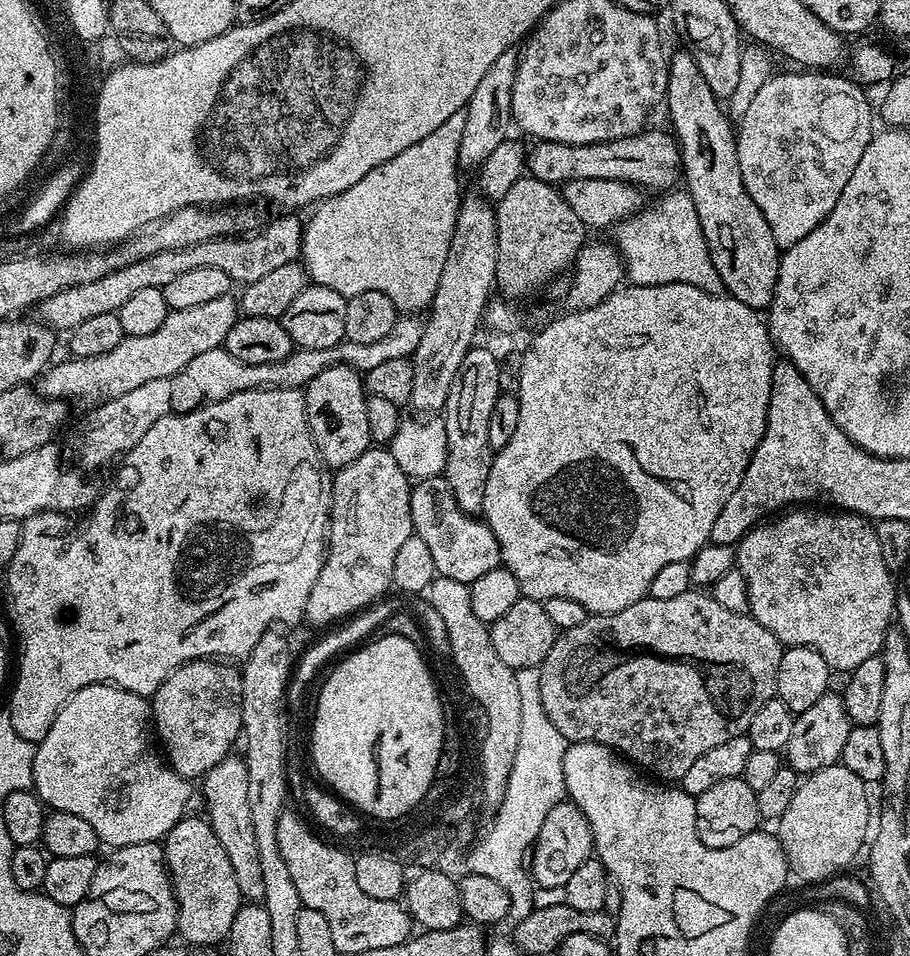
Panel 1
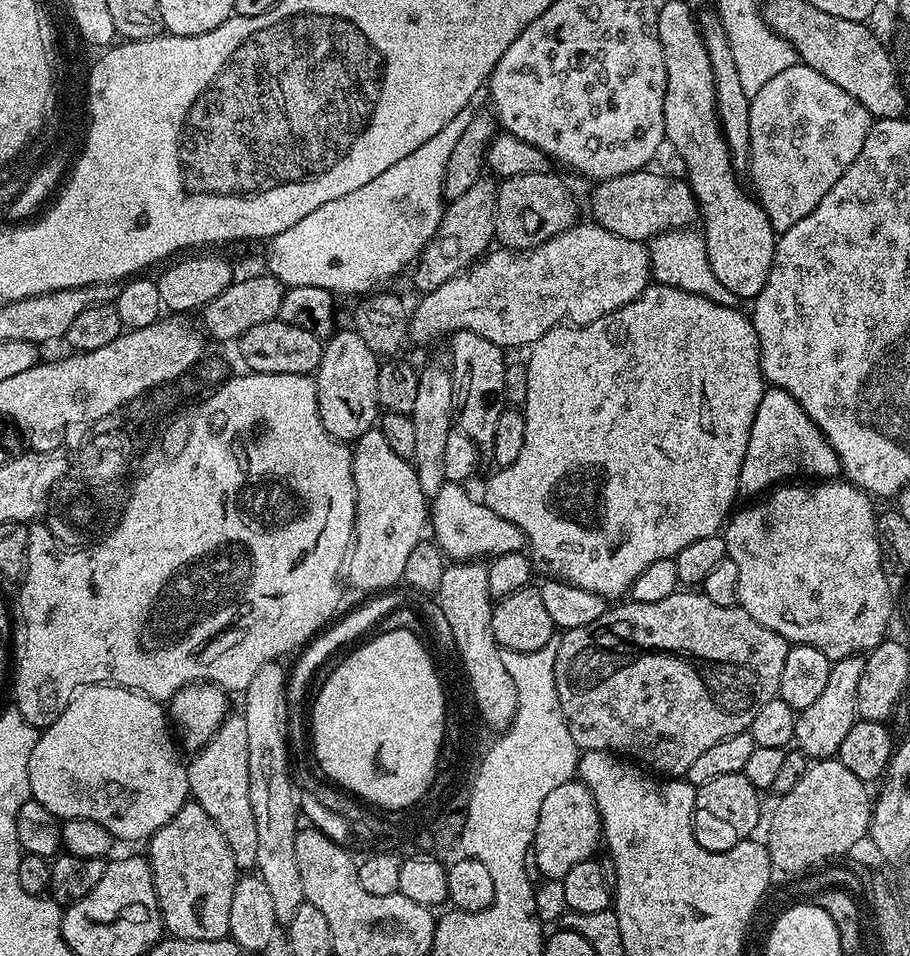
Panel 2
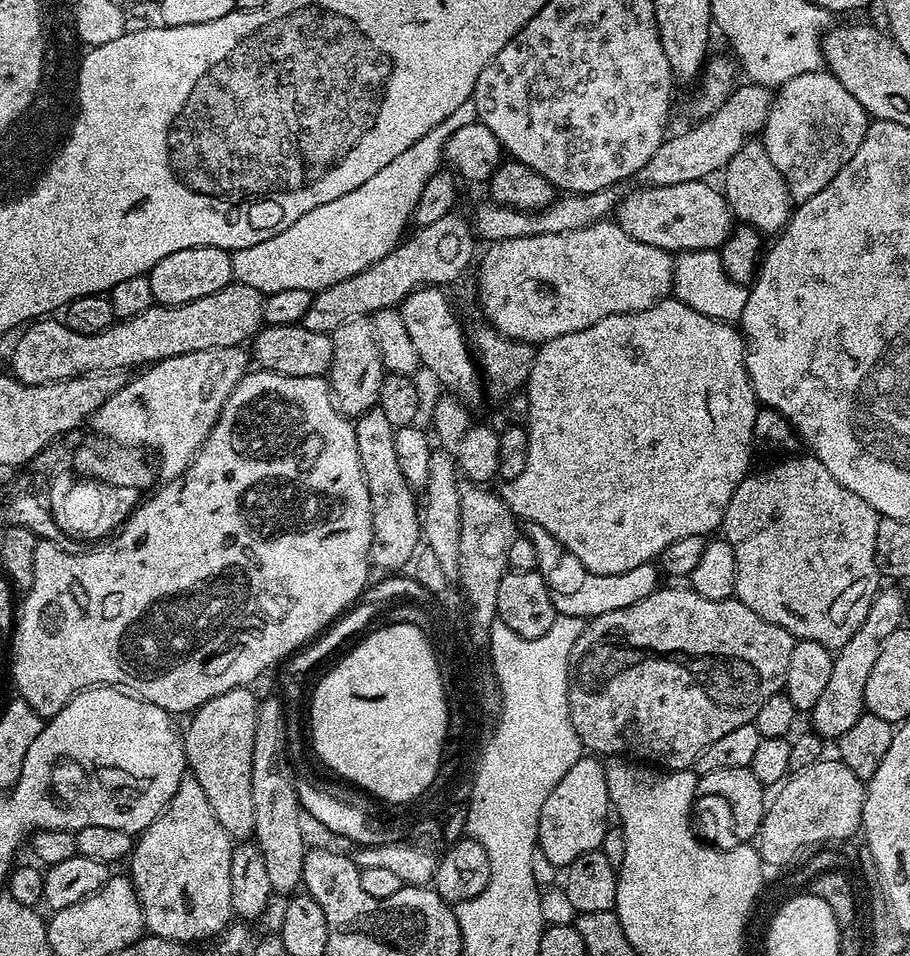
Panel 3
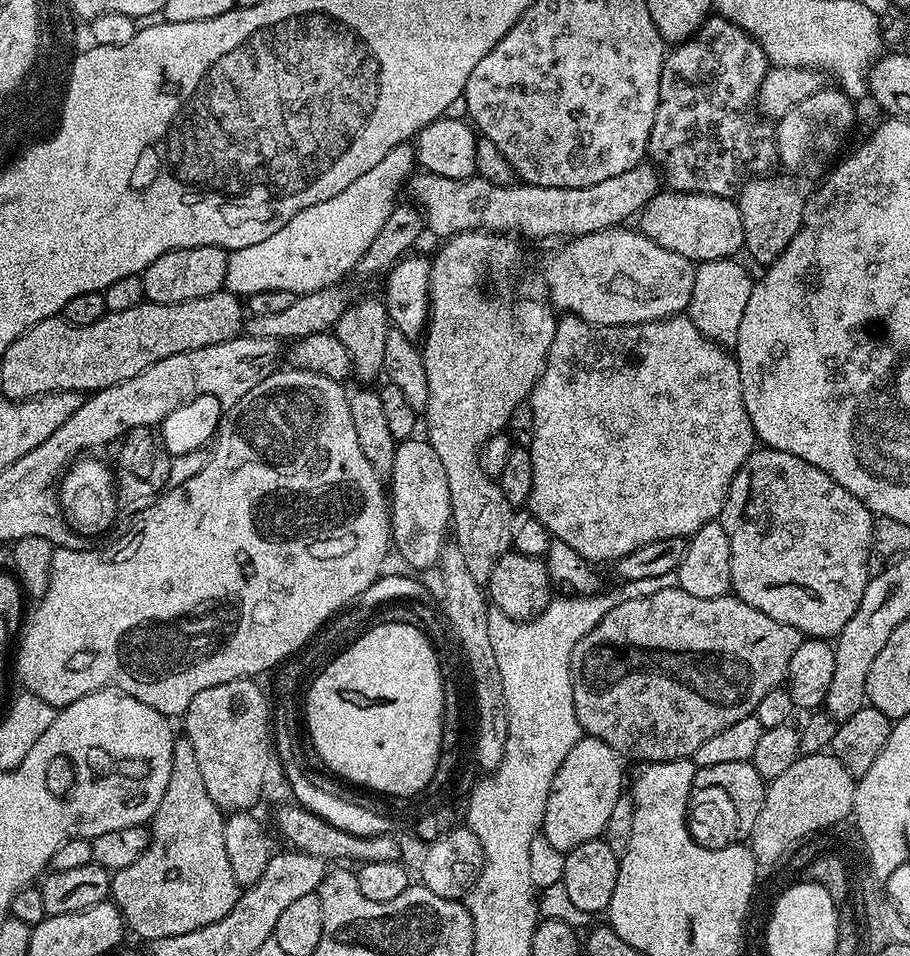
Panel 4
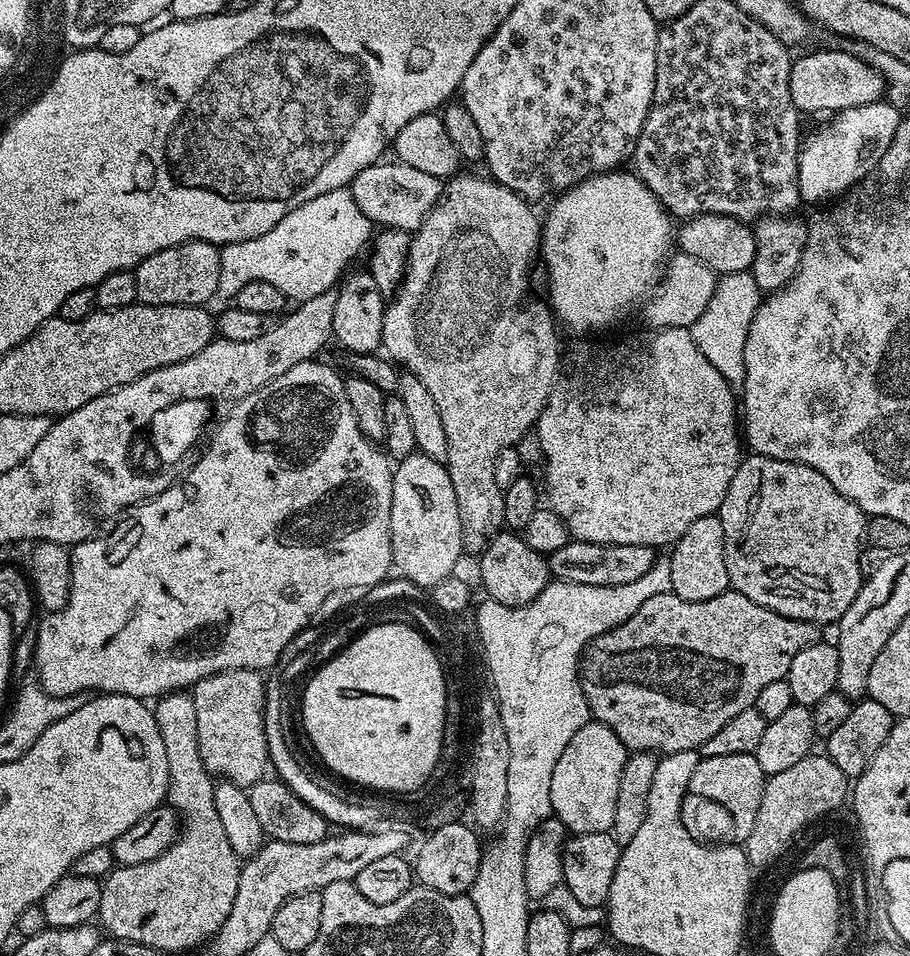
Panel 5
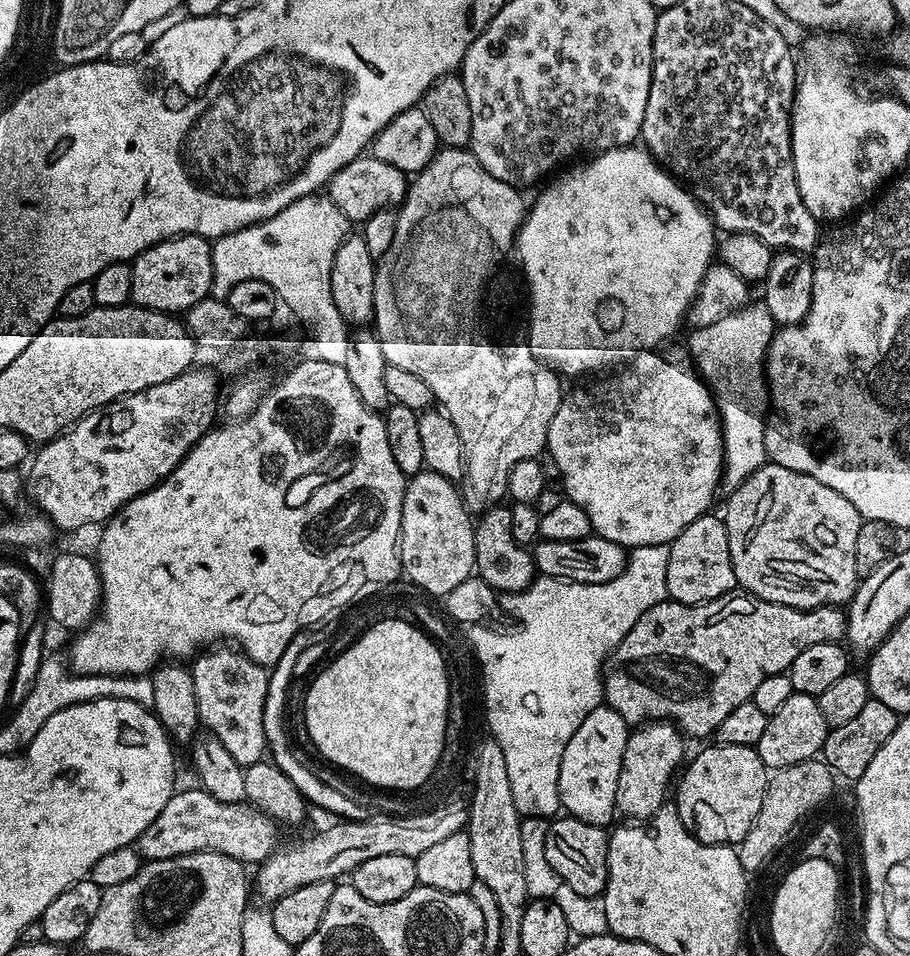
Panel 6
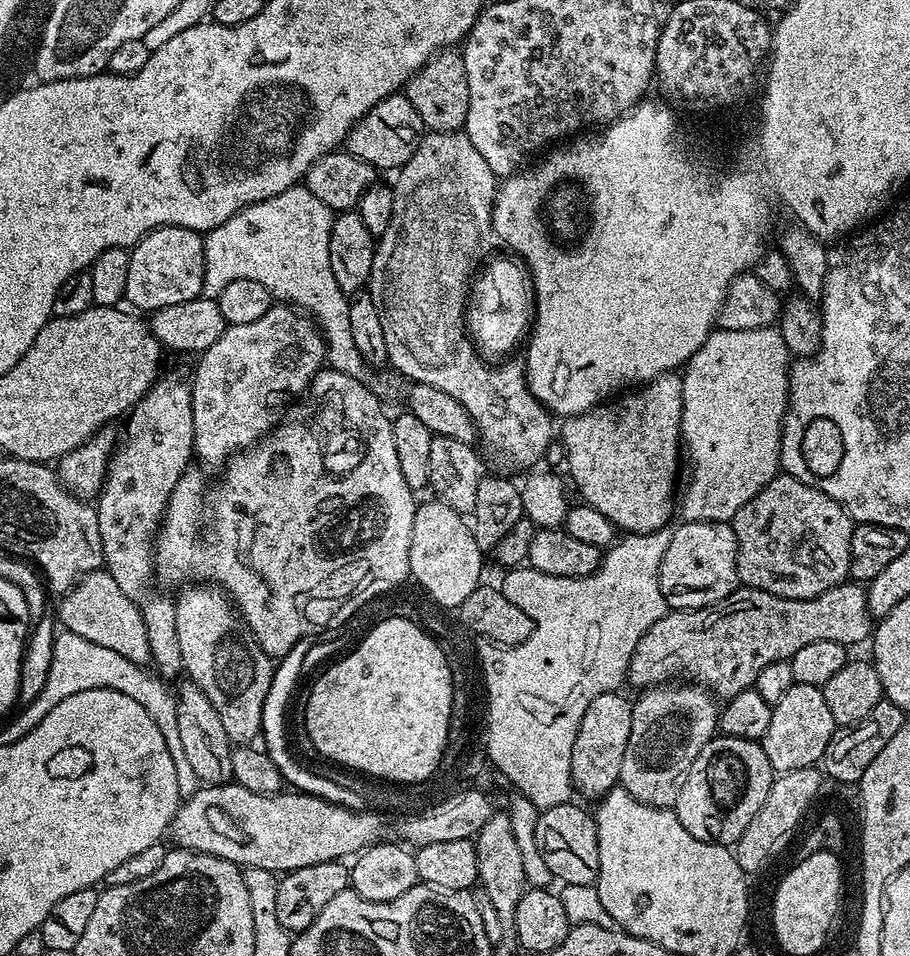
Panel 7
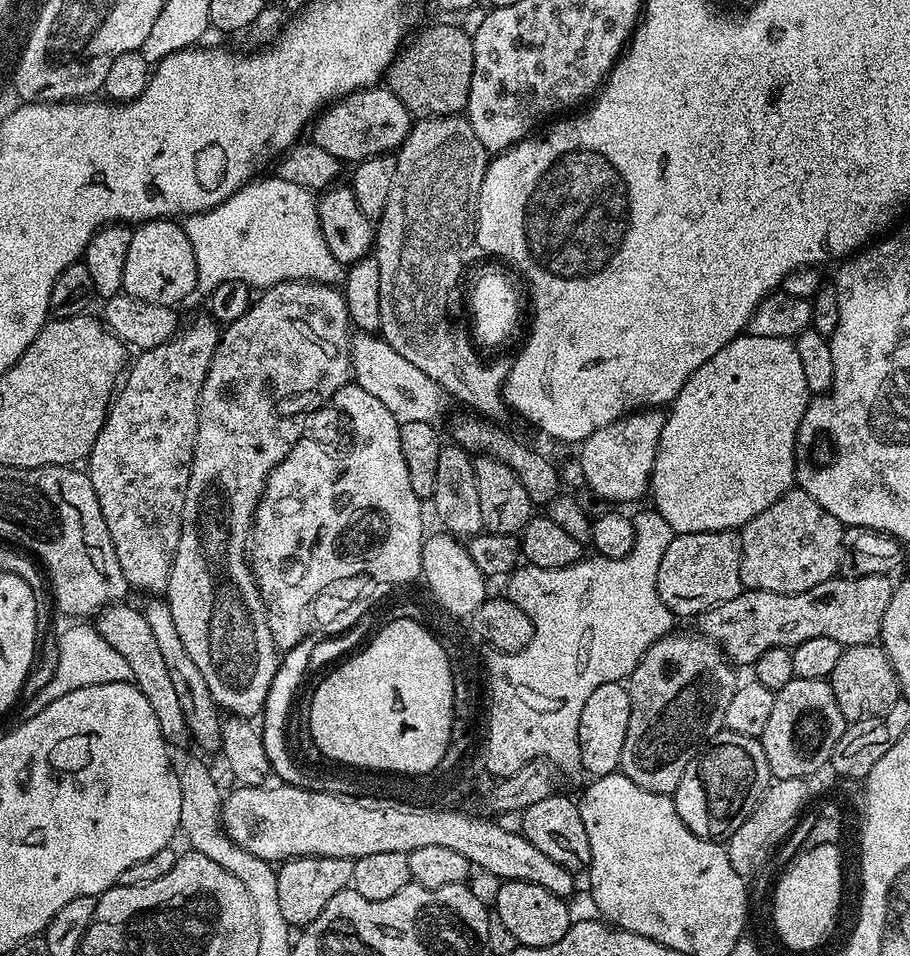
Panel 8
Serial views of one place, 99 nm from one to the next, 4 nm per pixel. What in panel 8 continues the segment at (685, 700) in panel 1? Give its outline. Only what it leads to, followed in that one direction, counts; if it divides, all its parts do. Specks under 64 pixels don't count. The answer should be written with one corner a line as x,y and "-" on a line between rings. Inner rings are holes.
853,576
851,578
833,578
814,586
810,590
802,590
794,594
778,594
777,592
739,592
730,602
722,602
710,610
701,612
698,617
699,635
706,636
715,642
732,661
733,665
755,665
756,659
766,650
775,648
796,648
809,638
834,638
834,642
842,645
870,644
880,639
882,618
886,618
886,606
890,606
893,581
888,576

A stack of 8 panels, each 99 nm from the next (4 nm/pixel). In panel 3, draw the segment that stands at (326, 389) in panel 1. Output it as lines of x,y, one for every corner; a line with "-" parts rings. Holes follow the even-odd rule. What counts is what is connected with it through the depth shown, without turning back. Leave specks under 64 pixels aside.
354,318
330,333
334,342
334,362
326,377
332,389
336,407
349,418
366,414
380,402
382,382
386,375
382,354
378,354
378,342
374,342
374,326
371,319

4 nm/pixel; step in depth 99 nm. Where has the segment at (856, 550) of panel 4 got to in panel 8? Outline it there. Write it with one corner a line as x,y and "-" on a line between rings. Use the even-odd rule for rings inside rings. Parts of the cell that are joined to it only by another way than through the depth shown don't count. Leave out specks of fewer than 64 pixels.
794,486
739,529
740,573
745,589
794,594
833,579
840,572
844,529
845,525
840,524
834,514

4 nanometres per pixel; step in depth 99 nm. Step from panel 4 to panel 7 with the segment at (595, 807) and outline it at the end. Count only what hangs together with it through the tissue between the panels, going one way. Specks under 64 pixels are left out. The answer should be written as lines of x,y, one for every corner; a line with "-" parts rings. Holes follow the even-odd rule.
619,691
598,694
598,698
586,706
586,714
582,714
582,722
574,738
574,750
570,754
572,787
579,795
581,792
584,796
599,798
619,785
622,754
626,754
632,721
632,704
620,695

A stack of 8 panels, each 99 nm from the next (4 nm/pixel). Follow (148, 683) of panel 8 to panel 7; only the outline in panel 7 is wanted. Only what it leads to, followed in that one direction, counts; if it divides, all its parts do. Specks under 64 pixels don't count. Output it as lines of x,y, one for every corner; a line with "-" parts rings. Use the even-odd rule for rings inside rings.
107,570
87,572
81,576
73,588
59,597
60,625
66,632
79,634
82,638
90,638
90,642
98,642
98,646
106,646
122,654
122,658
130,658
130,662
144,666
152,659
150,642
146,638
146,622
142,622
140,607
129,596
122,594
118,582
110,578

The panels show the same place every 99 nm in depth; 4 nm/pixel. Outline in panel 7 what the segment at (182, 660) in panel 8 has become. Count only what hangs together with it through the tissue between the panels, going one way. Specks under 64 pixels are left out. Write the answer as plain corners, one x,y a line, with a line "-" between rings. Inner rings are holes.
184,678
179,684
180,689
177,687
174,695
182,741
180,756
190,761
201,785
227,784
232,780
233,743
222,726
222,718
218,718
218,710
214,710
210,698
206,698
204,691
193,680

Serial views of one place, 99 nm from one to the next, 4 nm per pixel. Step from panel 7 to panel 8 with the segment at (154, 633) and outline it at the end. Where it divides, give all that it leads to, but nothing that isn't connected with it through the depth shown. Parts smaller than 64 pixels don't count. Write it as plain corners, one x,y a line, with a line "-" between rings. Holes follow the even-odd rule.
203,314
192,325
181,327
179,333
165,342
162,346
145,348
140,356
127,365
126,375
122,380
122,387
112,397
112,405
104,419
102,430
98,430
98,438
94,438
94,446
86,461
86,471
90,482
94,486
94,494
98,494
98,506
102,506
102,518
106,518
106,530
110,530
110,542
114,542
114,554
118,554
118,566
122,566
122,574
126,578
129,589
144,594
164,594
168,590
168,579
174,562
174,554
178,550
178,538
186,529
184,503
186,490
190,482
190,466
194,458
195,438
198,435
200,391
206,382
206,374
210,370
210,362
214,358
214,350
220,345
221,329
211,315

